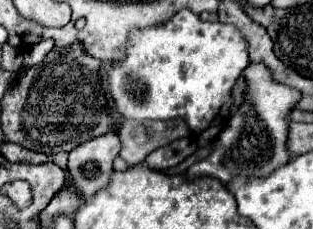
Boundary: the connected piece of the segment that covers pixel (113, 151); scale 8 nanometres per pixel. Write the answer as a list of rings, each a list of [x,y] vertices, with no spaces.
[[[105,133],[75,147],[67,159],[69,181],[85,199],[103,189],[113,173],[113,159],[119,155],[119,141],[115,133]]]

